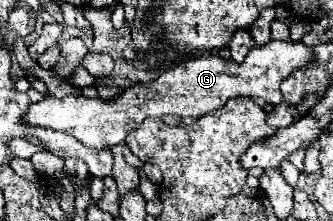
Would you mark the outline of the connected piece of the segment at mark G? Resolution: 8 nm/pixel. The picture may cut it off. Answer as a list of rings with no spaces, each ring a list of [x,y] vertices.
[[[270,40],[270,44],[254,46],[242,64],[234,60],[224,60],[218,54],[200,54],[196,58],[184,60],[160,74],[152,82],[134,84],[124,88],[118,96],[102,100],[88,98],[82,94],[70,94],[64,98],[42,98],[30,106],[26,112],[26,124],[38,124],[66,132],[86,144],[88,148],[112,148],[124,142],[126,134],[138,128],[144,118],[162,118],[168,114],[174,116],[192,116],[200,118],[206,112],[222,108],[230,98],[252,96],[264,98],[268,104],[280,104],[280,84],[292,72],[306,68],[316,62],[316,54],[304,42],[294,40]]]

